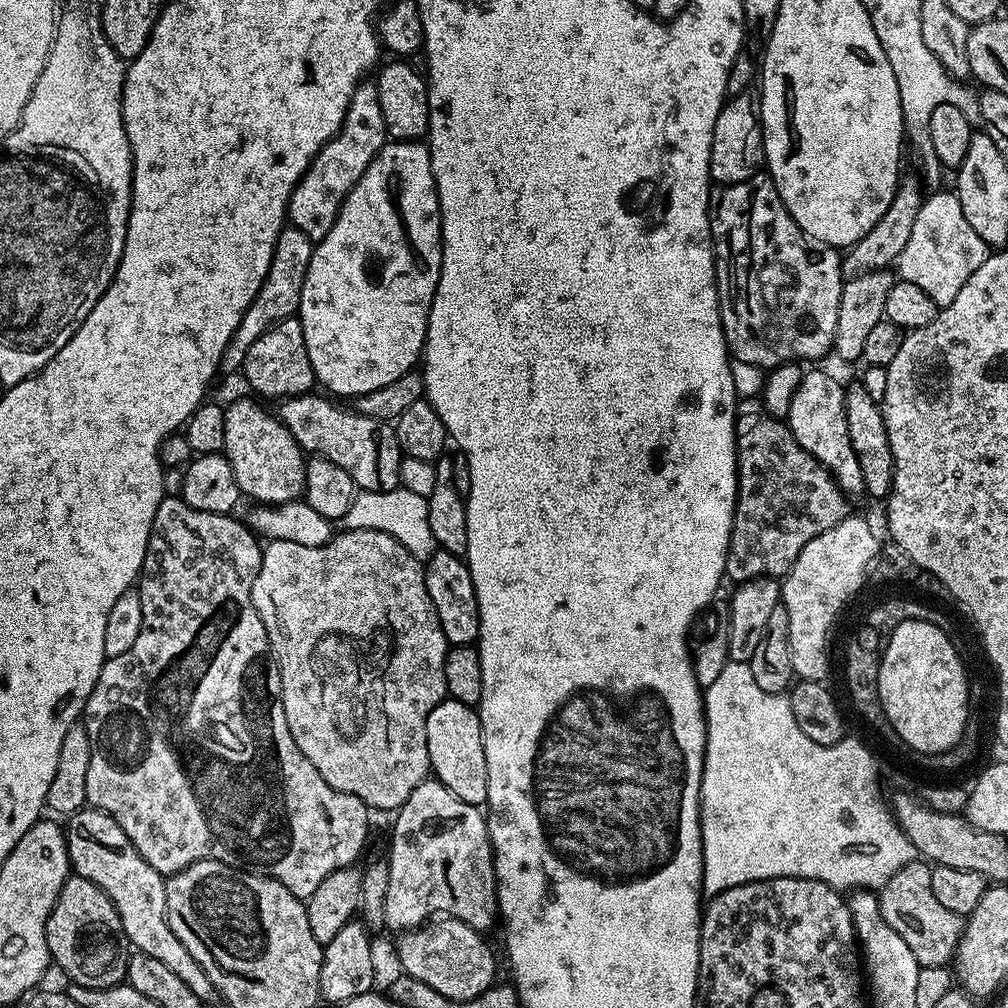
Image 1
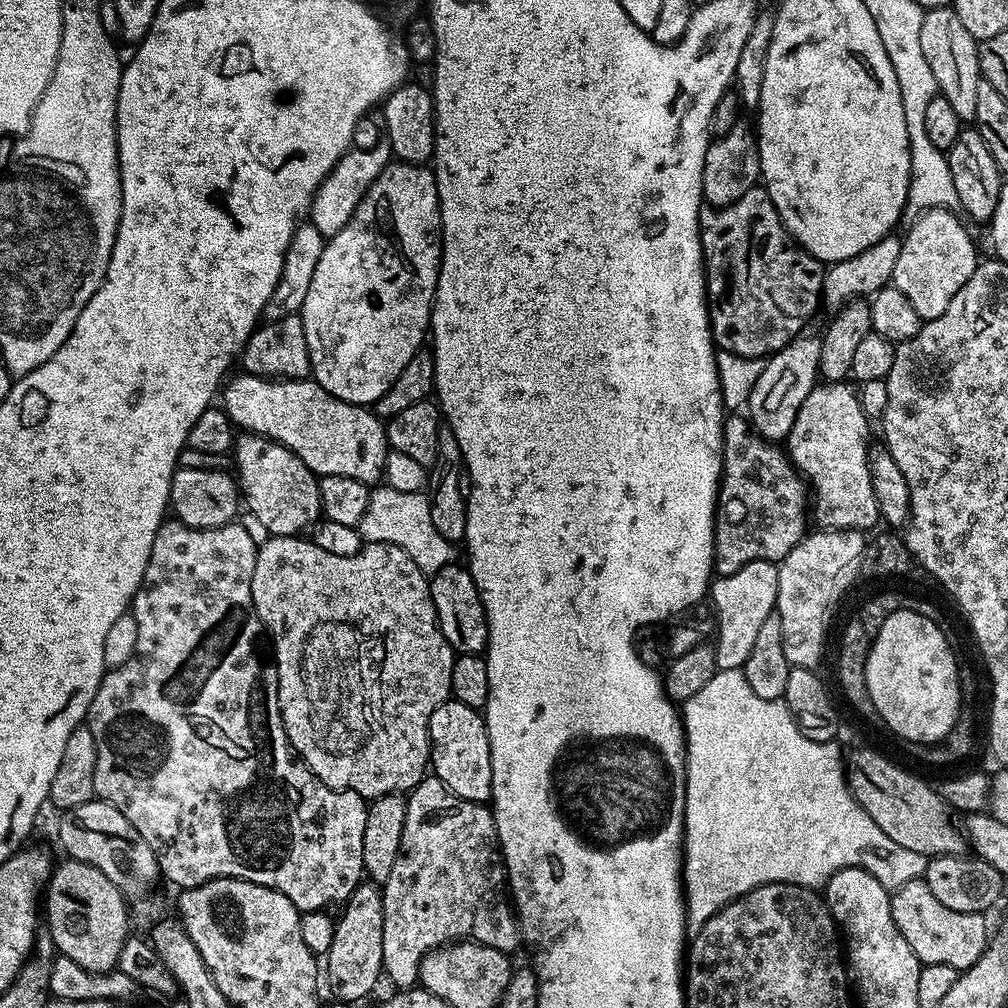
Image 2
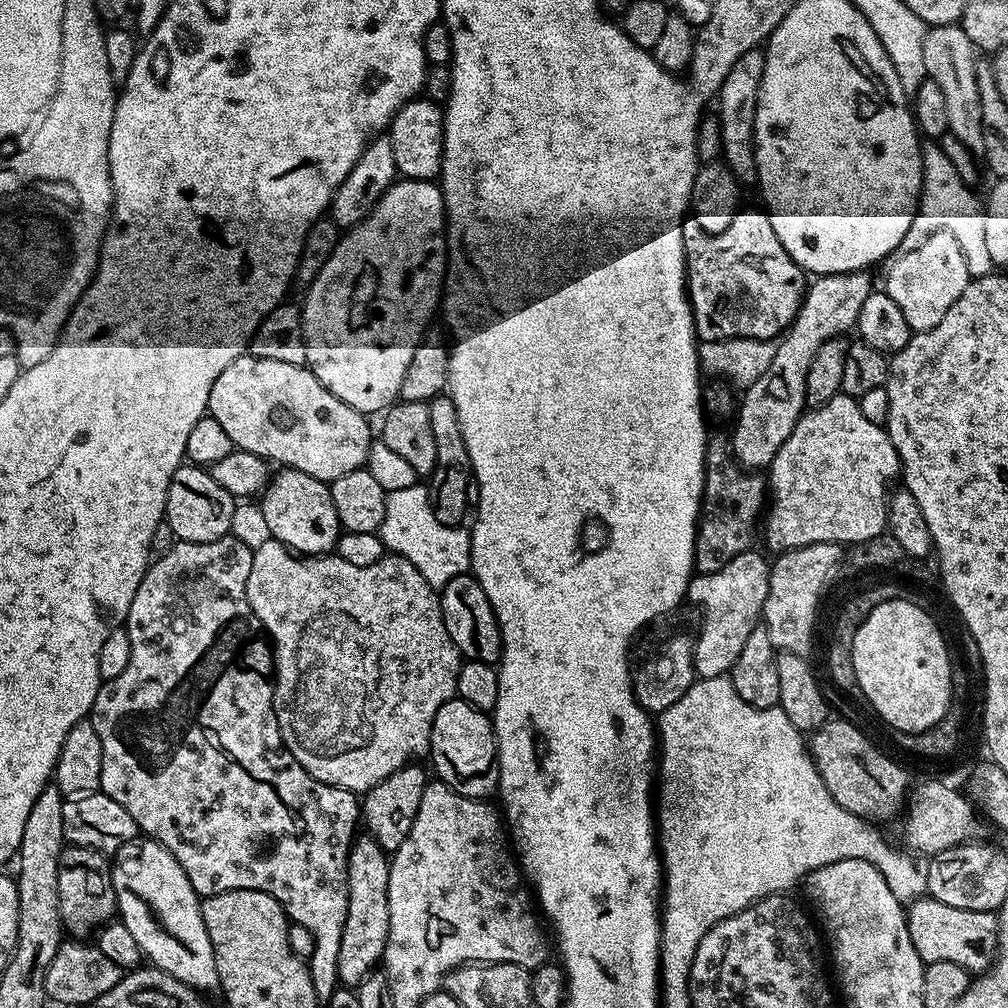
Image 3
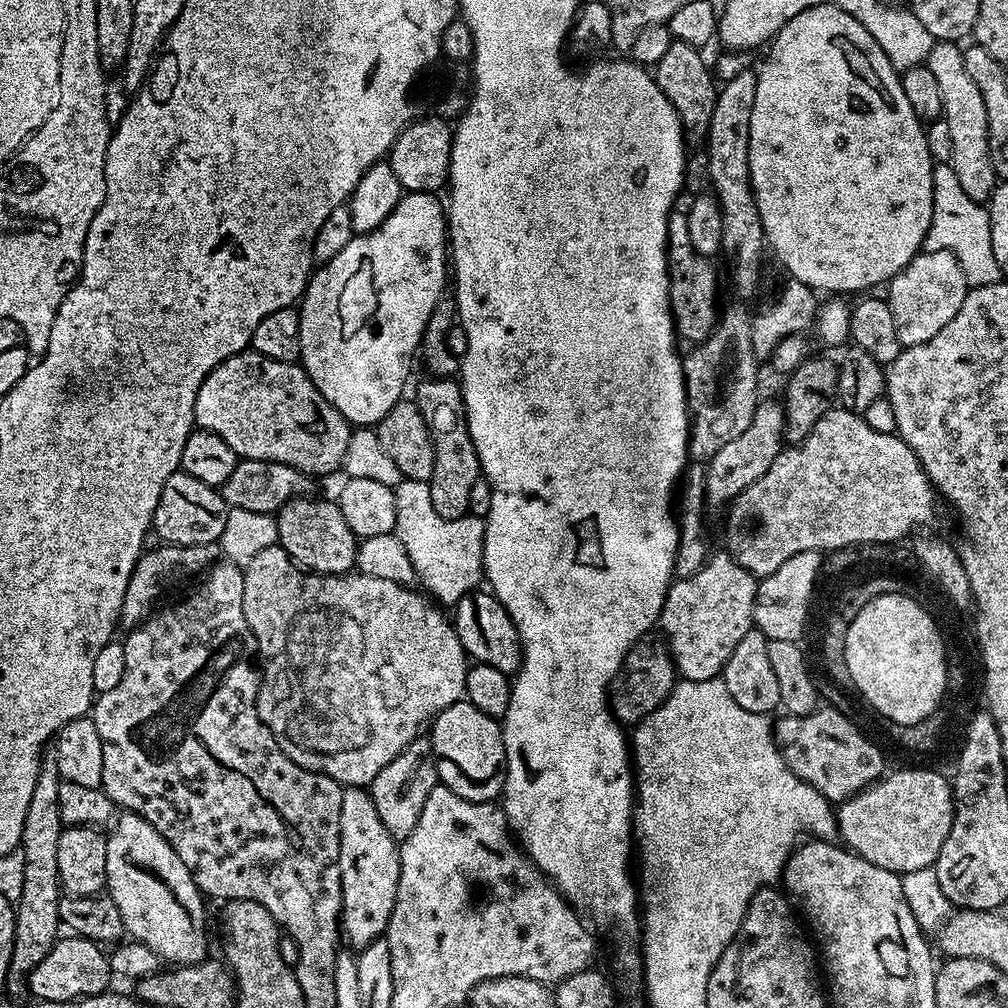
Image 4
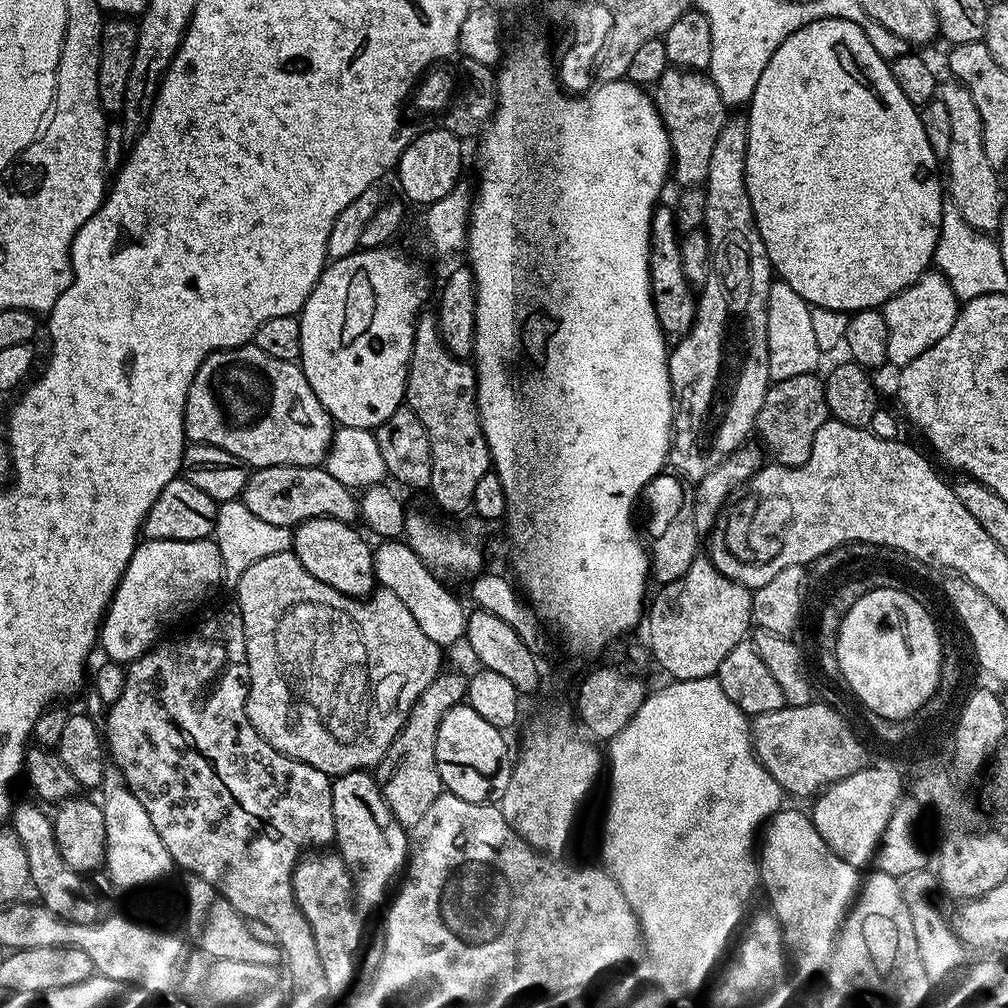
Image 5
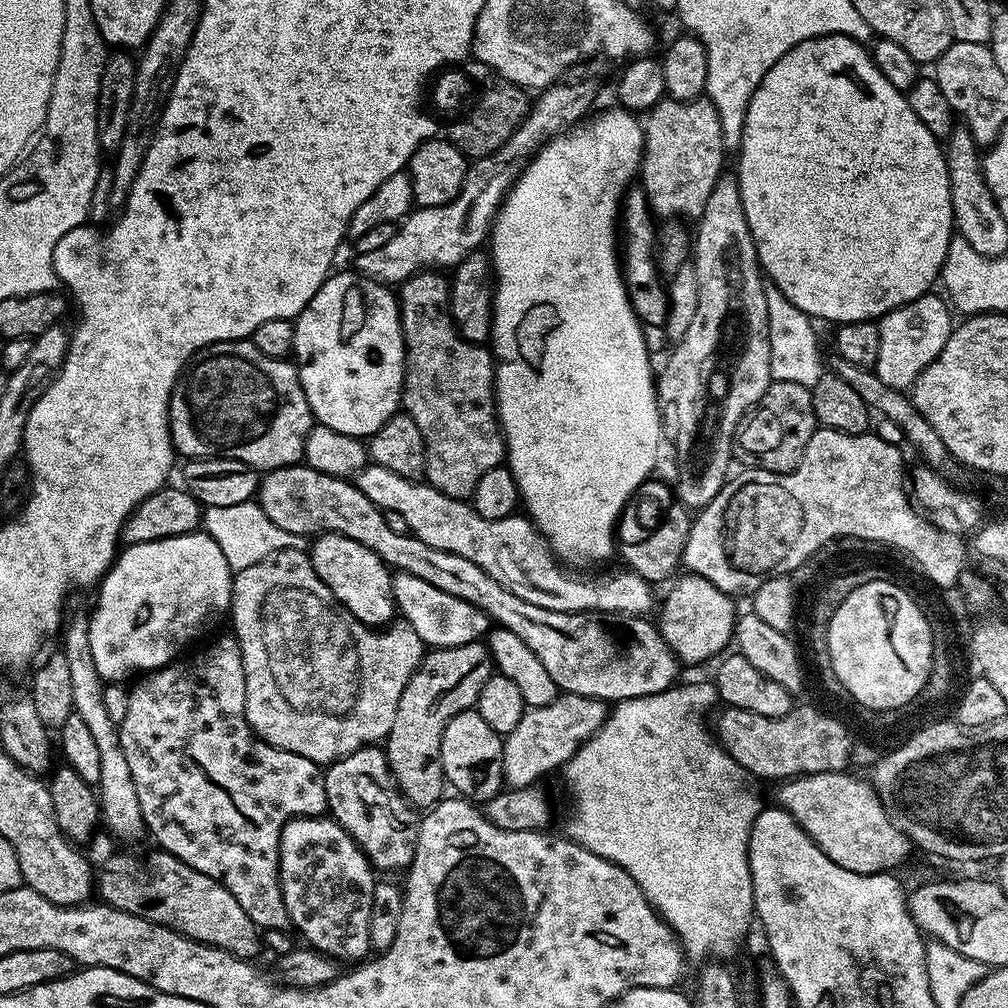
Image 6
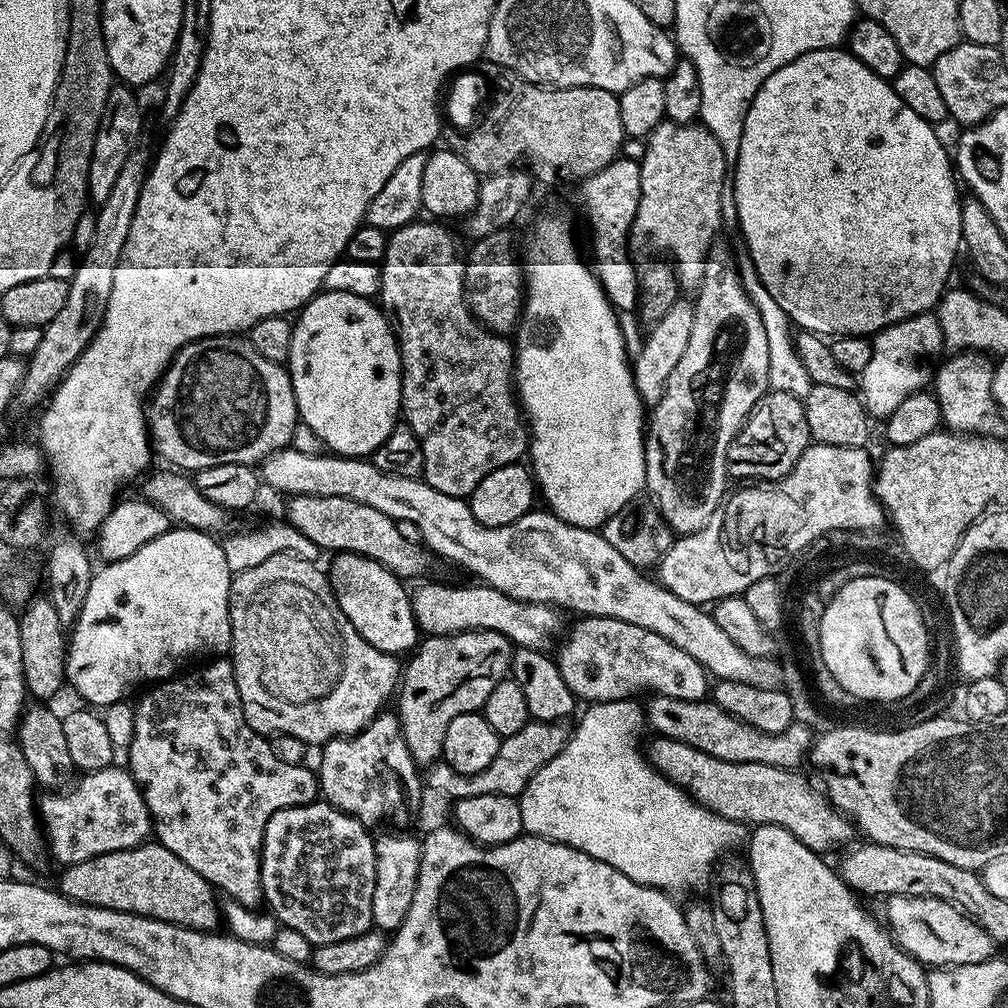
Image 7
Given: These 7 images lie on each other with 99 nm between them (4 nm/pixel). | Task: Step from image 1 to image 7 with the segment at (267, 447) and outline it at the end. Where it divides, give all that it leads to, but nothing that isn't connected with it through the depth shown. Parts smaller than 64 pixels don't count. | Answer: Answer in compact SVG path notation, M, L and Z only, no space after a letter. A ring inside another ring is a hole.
M337 552L331 560L332 565L327 565L326 575L332 583L338 606L342 606L342 614L350 618L350 626L354 626L370 646L386 654L400 658L403 652L411 653L422 633L416 627L412 597L409 589L404 589L405 581L386 566L362 554Z

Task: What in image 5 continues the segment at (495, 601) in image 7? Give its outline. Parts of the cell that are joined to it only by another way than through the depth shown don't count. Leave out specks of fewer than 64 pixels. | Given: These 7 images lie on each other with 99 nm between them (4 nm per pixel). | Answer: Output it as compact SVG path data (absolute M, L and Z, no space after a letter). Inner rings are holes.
M381 539L377 544L372 554L372 575L377 585L390 590L390 594L395 594L405 604L406 610L414 614L414 622L422 626L422 634L426 634L430 642L441 646L461 643L468 621L466 608L460 605L459 598L440 581L443 579L422 563L418 554L414 554L412 547L403 539Z

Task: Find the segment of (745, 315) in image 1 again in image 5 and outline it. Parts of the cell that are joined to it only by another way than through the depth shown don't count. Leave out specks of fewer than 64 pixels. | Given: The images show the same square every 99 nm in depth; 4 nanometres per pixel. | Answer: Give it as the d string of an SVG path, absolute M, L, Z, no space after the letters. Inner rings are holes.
M657 206L652 209L652 235L648 242L648 273L650 290L660 329L669 337L679 338L692 328L698 307L693 285L689 284L680 265L681 233L676 227L676 214L671 207Z

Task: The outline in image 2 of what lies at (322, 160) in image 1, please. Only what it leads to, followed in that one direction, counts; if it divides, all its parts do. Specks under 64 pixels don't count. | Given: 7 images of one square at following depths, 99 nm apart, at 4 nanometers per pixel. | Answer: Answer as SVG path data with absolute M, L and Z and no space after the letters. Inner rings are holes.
M379 139L369 148L359 148L359 146L349 148L332 172L318 186L312 204L308 208L307 219L314 226L318 226L318 230L325 238L338 234L338 230L347 226L354 210L358 210L358 202L362 202L366 190L370 190L378 174L382 174L384 167L393 159L388 139Z

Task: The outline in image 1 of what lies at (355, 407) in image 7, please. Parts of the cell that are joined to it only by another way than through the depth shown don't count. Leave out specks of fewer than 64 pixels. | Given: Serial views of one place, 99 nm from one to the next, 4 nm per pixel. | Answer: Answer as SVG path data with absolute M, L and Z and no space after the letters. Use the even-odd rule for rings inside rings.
M392 140L385 143L383 150L366 166L366 174L358 178L358 182L350 190L350 194L340 207L334 226L330 226L330 234L322 238L312 249L310 266L306 270L306 282L302 282L298 319L306 334L306 350L310 354L310 366L314 366L317 381L329 388L329 393L337 397L355 398L370 390L378 390L390 386L402 374L413 371L417 367L424 351L424 342L428 338L428 315L432 309L432 299L440 277L442 262L442 244L440 242L440 203L436 193L436 183L432 173L432 163L428 153L428 145L414 140Z

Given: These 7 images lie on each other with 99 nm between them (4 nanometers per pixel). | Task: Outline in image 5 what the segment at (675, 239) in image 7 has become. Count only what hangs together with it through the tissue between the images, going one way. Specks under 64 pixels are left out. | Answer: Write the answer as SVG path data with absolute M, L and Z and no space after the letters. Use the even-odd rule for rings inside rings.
M669 66L654 86L654 103L672 147L671 175L680 186L703 185L708 178L714 142L718 142L718 134L722 134L722 126L730 115L722 102L722 94L718 94L718 86L704 72Z

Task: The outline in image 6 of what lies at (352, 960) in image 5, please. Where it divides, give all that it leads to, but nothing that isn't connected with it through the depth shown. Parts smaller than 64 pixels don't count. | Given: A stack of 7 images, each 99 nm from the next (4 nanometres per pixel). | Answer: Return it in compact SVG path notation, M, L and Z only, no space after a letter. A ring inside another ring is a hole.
M298 816L285 824L280 835L280 889L292 928L305 936L307 943L317 952L333 956L335 960L360 962L370 949L370 902L374 898L377 873L368 856L350 838L338 821L322 816Z

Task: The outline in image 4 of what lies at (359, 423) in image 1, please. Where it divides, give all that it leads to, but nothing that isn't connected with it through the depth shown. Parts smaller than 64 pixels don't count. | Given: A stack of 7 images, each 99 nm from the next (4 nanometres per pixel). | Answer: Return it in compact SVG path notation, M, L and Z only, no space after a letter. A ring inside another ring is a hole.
M251 350L226 358L226 362L210 370L198 390L194 414L195 427L218 434L218 438L222 438L222 442L226 442L226 446L230 446L237 457L282 462L286 466L294 466L300 472L307 472L313 478L328 476L331 472L343 469L347 444L353 433L348 419L333 404L326 402L326 398L322 398L299 363L278 362Z

